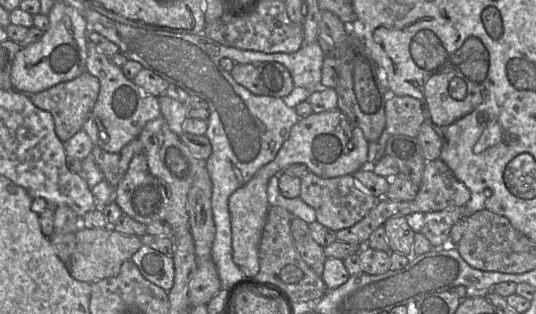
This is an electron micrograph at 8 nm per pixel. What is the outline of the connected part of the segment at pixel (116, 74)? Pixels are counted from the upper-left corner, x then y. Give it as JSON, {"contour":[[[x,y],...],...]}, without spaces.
{"contour":[[[90,41],[87,43],[86,71],[100,82],[98,97],[91,111],[101,132],[105,132],[105,141],[101,143],[100,148],[109,153],[117,153],[138,138],[149,121],[161,116],[158,97],[145,93],[129,80],[121,67],[113,64],[109,57],[99,52]]]}

